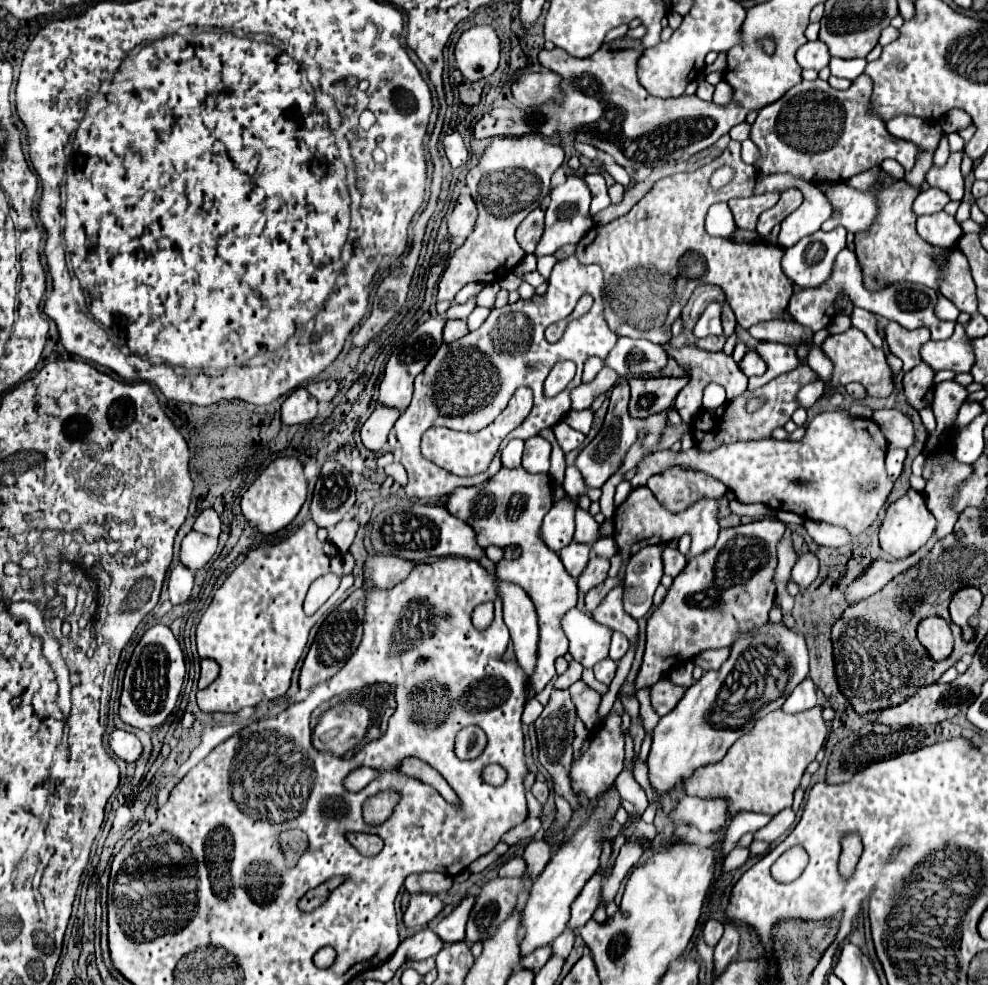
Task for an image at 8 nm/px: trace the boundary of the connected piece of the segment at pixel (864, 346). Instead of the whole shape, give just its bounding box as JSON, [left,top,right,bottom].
[820,327,894,397]

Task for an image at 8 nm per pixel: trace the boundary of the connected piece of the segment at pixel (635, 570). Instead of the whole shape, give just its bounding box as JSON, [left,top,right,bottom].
[624,545,664,619]

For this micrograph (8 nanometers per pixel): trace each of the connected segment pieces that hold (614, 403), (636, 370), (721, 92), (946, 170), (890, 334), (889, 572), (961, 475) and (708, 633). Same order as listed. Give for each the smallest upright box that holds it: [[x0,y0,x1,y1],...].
[[576,381,666,488],[606,337,668,379],[714,77,732,105],[926,151,964,201],[886,323,930,371],[844,539,938,605],[924,453,972,539],[634,519,786,691]]

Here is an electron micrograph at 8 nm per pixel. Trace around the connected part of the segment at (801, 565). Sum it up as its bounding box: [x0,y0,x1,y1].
[792,553,818,589]

